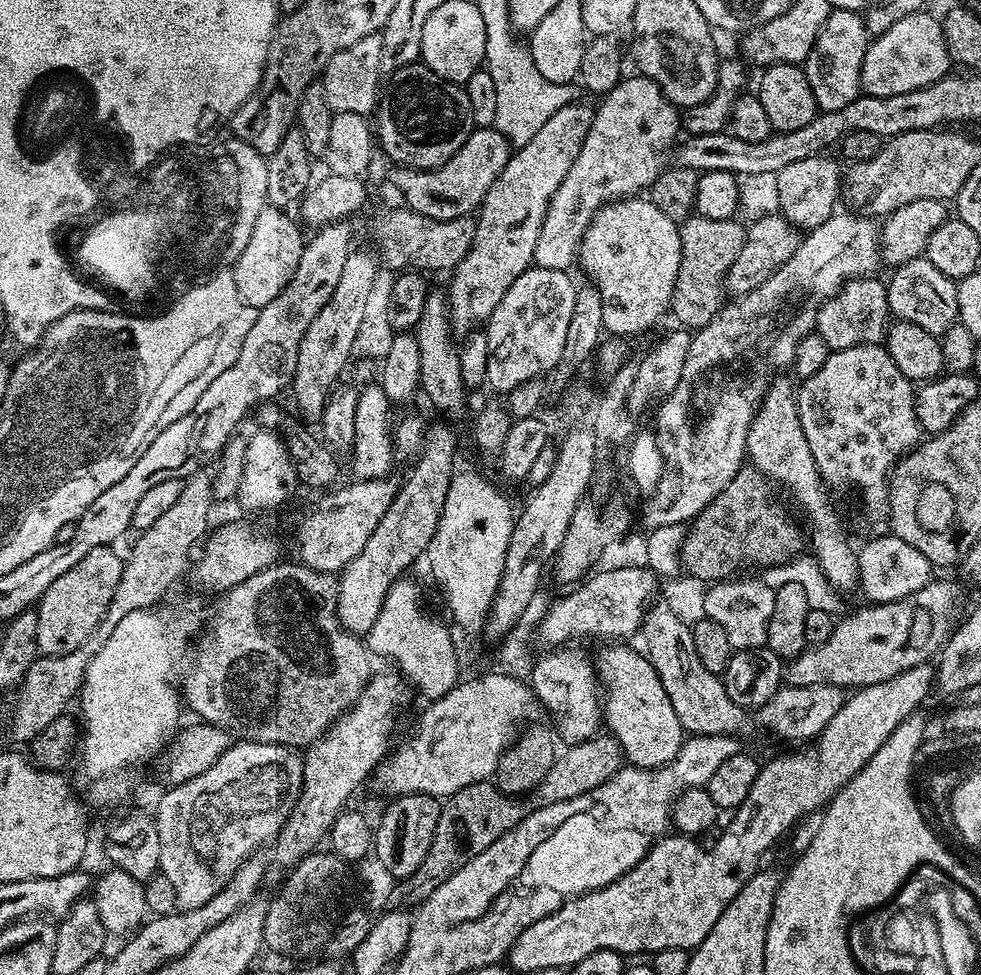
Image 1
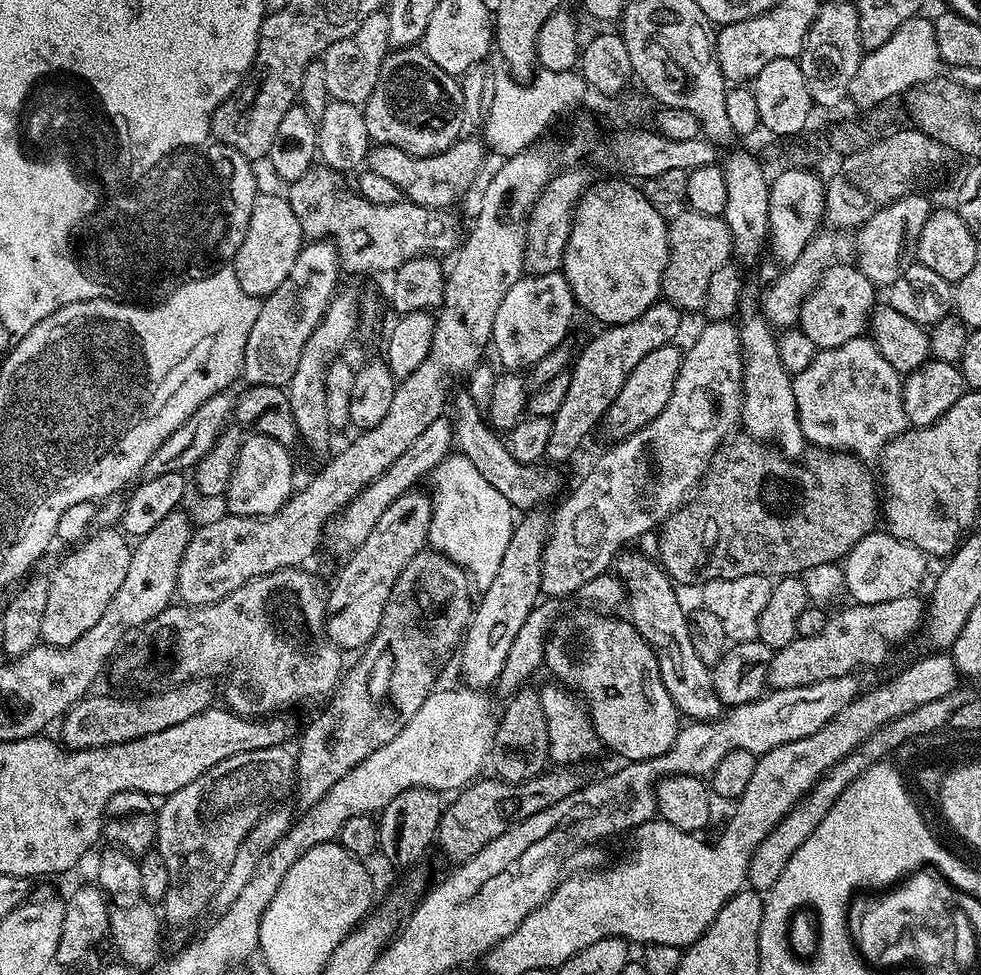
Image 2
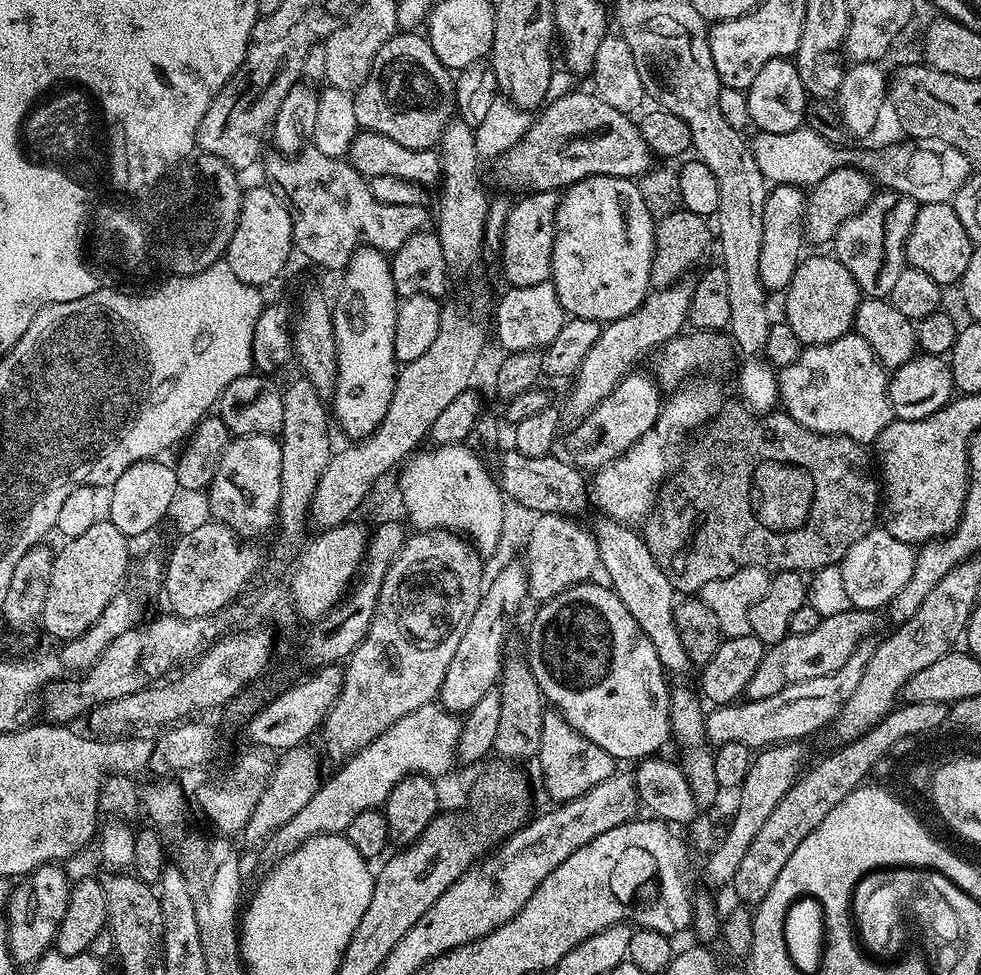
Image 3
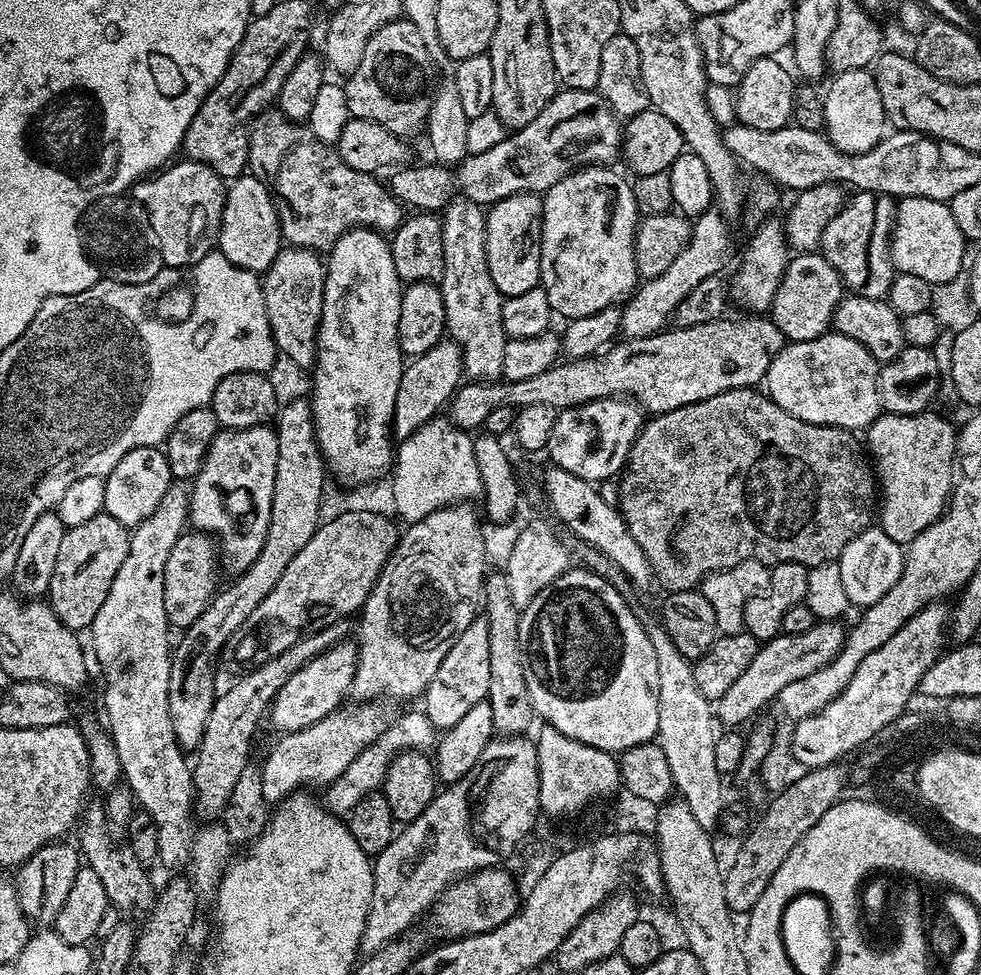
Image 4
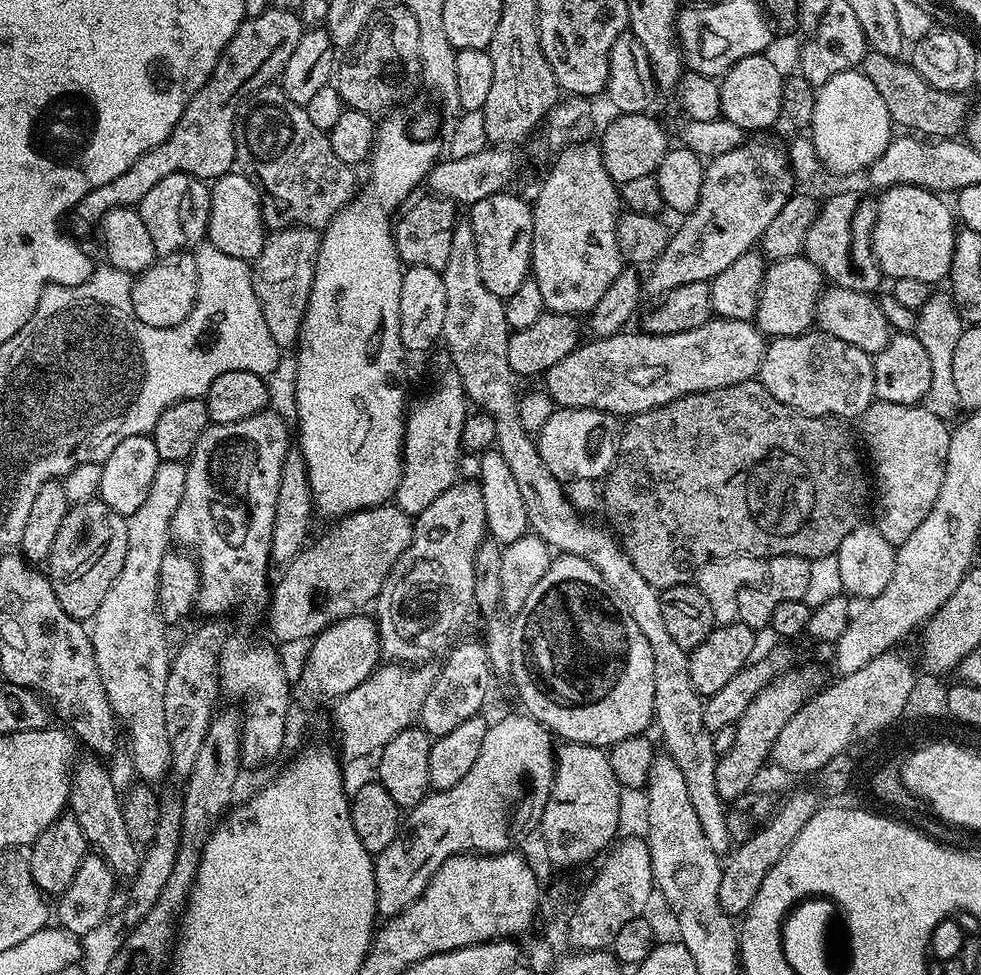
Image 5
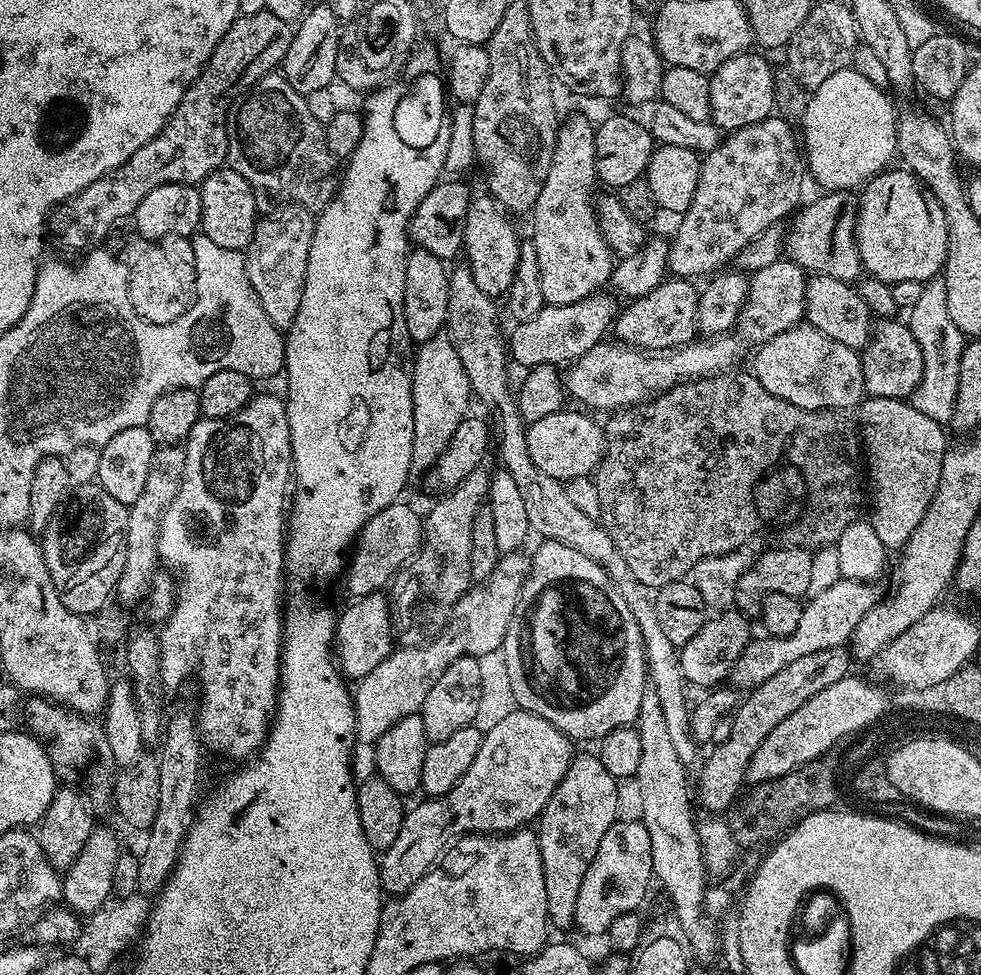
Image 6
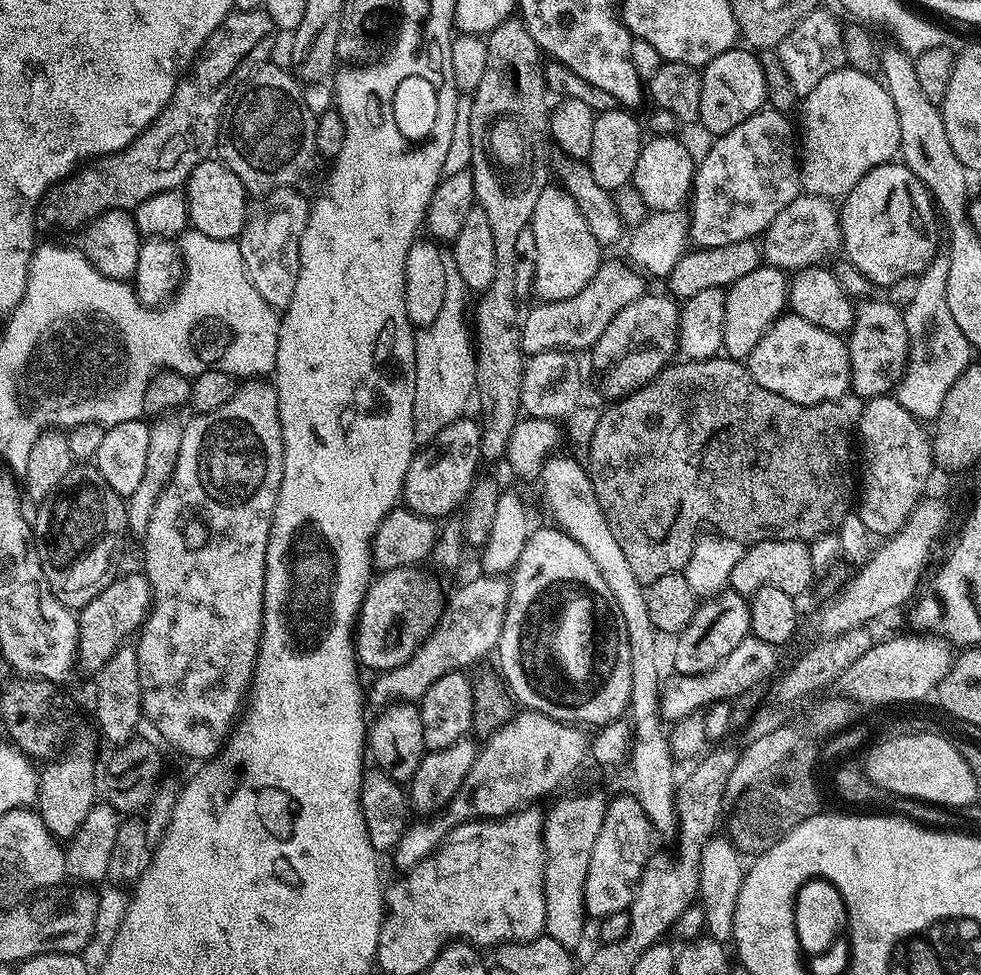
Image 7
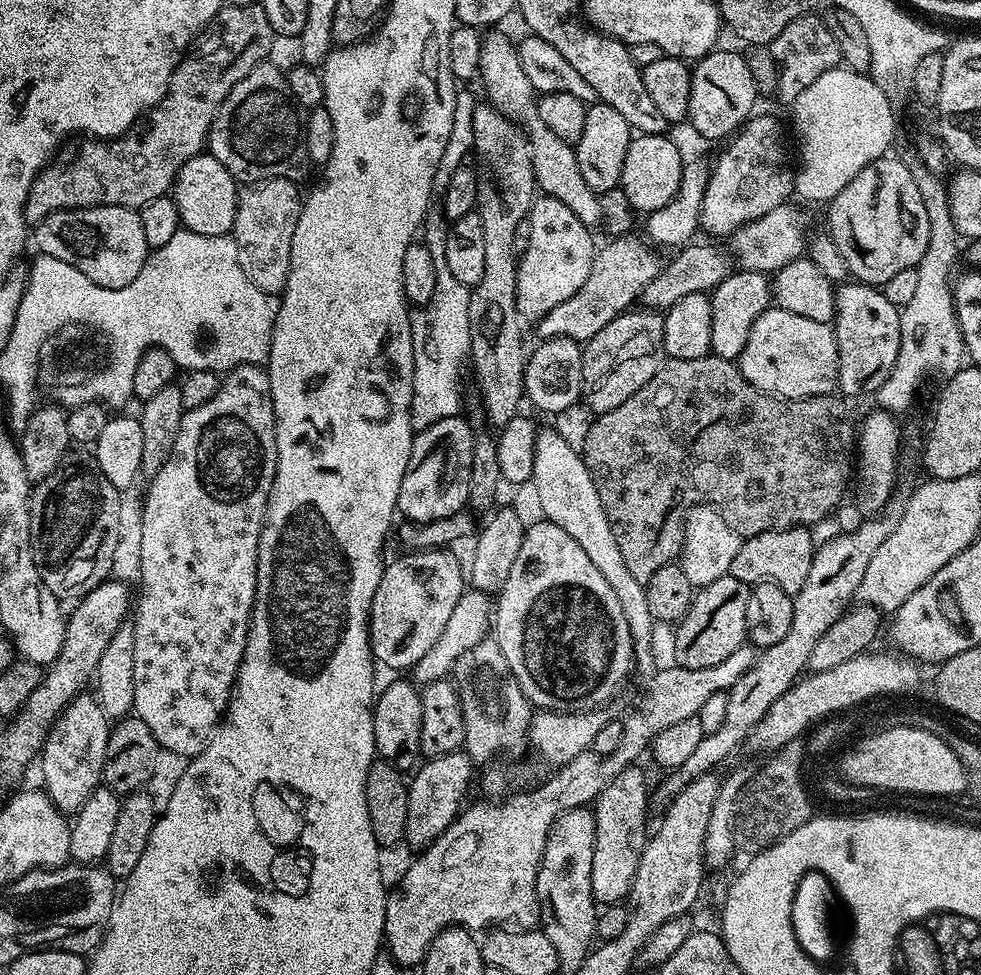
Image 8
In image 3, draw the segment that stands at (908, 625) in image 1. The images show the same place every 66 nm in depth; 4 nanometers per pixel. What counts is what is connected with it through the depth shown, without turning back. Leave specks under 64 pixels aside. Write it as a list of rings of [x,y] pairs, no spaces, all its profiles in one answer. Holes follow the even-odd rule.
[[[851,607],[848,612],[833,614],[821,619],[810,634],[790,634],[782,642],[771,645],[765,651],[754,678],[750,678],[746,696],[748,700],[761,700],[786,690],[798,682],[810,682],[810,678],[822,678],[822,674],[834,674],[841,666],[846,666],[846,658],[858,650],[860,644],[869,639],[868,635],[876,628],[875,611],[860,611]]]

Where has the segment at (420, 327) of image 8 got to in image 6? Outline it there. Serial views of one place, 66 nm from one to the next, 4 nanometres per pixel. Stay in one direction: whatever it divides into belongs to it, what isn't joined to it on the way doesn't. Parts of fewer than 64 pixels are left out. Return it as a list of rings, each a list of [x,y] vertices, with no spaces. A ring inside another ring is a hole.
[[[447,335],[435,336],[419,345],[414,352],[412,365],[412,401],[414,402],[413,469],[427,470],[435,464],[440,452],[446,450],[454,430],[469,415],[468,403],[473,403],[472,387],[466,370],[462,370],[462,358]]]

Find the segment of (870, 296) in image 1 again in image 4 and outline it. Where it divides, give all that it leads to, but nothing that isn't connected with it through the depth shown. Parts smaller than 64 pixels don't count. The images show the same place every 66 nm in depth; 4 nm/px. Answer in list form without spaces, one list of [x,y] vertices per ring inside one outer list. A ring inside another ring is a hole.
[[[819,251],[801,252],[788,261],[778,292],[774,294],[770,318],[789,341],[806,342],[823,336],[832,328],[832,316],[845,295],[846,289],[838,270],[834,270]]]

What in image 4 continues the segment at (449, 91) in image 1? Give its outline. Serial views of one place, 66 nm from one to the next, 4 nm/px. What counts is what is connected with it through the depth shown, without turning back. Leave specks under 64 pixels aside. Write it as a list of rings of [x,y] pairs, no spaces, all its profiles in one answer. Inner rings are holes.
[[[407,18],[392,20],[378,29],[370,42],[366,42],[362,62],[353,72],[347,73],[343,81],[349,117],[357,116],[366,118],[366,122],[378,122],[378,126],[386,126],[386,130],[401,138],[409,138],[415,132],[423,133],[434,95],[432,71],[434,72],[434,65],[426,50],[426,42],[422,42],[422,34],[418,34],[418,26],[414,26]]]

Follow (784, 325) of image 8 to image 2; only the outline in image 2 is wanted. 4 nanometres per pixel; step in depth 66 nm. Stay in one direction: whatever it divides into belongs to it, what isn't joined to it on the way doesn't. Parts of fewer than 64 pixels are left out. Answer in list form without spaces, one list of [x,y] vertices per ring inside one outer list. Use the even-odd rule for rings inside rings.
[[[867,335],[854,338],[850,342],[842,342],[842,346],[819,349],[814,358],[814,362],[810,362],[810,366],[806,366],[806,370],[797,372],[792,376],[792,389],[794,390],[796,409],[798,410],[798,422],[802,426],[802,434],[804,435],[805,441],[807,441],[809,445],[816,444],[812,446],[815,446],[820,450],[850,452],[860,460],[872,462],[883,453],[884,447],[886,447],[889,440],[893,440],[895,436],[901,436],[901,434],[909,427],[909,422],[906,418],[906,410],[902,406],[902,390],[904,389],[904,386],[901,373],[896,372],[894,366],[890,366],[890,362],[886,362],[886,358],[882,358],[878,346]]]

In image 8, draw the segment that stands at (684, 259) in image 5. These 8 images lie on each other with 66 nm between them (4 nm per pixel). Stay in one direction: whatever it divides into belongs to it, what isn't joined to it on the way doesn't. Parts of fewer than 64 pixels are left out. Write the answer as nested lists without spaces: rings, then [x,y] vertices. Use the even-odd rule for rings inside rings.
[[[753,115],[728,143],[714,166],[711,165],[706,192],[700,203],[701,229],[724,238],[787,203],[794,191],[792,158],[788,156],[784,130],[778,119]]]

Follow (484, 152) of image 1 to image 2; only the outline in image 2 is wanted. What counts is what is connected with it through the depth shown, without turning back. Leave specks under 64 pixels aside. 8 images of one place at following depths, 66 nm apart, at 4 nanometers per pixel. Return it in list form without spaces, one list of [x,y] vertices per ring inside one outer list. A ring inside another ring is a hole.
[[[465,135],[442,154],[433,156],[415,156],[398,150],[398,146],[376,144],[366,157],[367,171],[385,177],[394,182],[405,200],[411,200],[418,206],[437,210],[448,210],[468,192],[468,187],[480,176],[480,167],[484,164],[486,145],[483,139]]]

